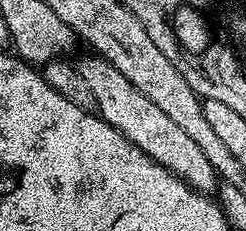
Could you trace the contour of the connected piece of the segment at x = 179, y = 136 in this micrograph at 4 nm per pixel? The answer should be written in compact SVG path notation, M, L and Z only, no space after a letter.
M95 54L87 55L76 68L97 106L95 109L98 117L112 124L112 128L132 140L132 144L136 144L140 152L152 156L156 164L168 168L168 172L184 180L193 190L213 195L214 189L220 185L220 179L212 164L208 164L208 156L204 156L201 148L157 104L152 103L130 80L125 79L110 61Z

